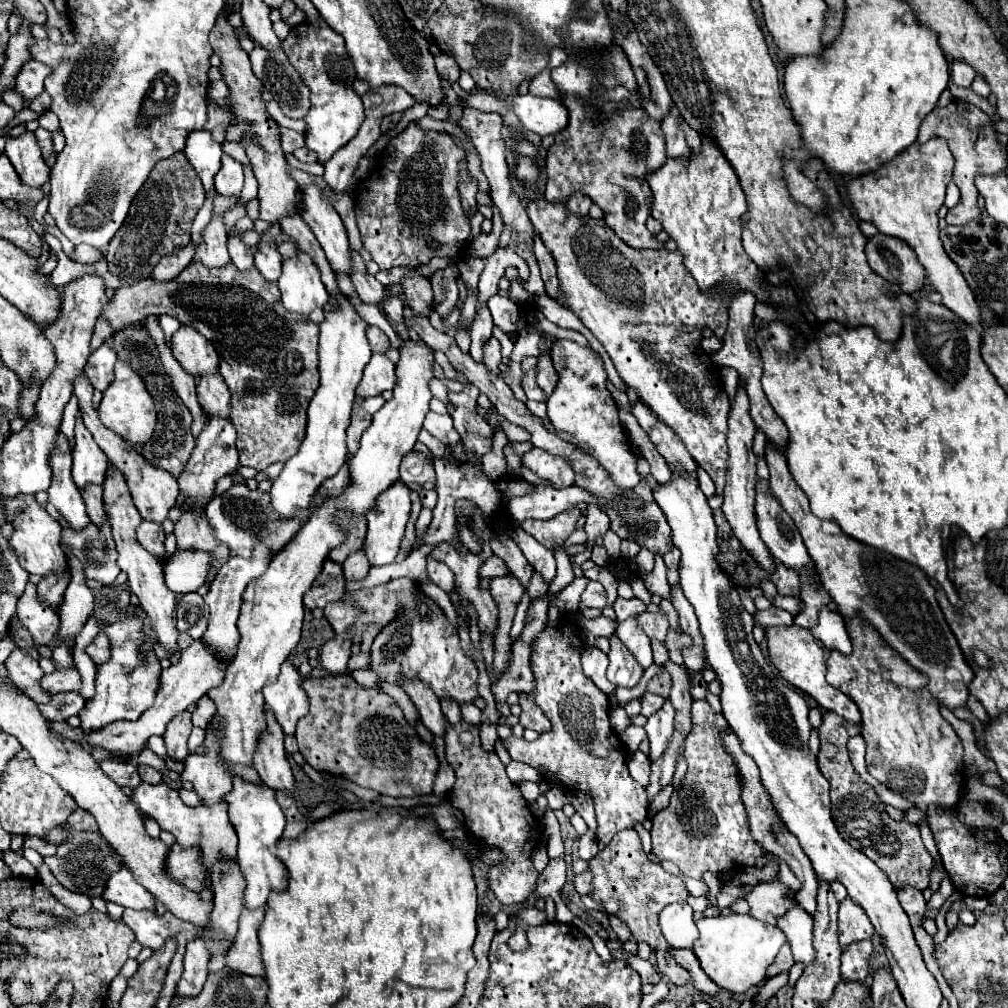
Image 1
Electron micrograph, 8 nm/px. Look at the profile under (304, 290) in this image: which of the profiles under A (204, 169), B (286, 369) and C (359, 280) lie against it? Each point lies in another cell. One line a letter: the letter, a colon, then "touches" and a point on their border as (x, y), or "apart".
A: apart
B: touches (284, 305)
C: apart

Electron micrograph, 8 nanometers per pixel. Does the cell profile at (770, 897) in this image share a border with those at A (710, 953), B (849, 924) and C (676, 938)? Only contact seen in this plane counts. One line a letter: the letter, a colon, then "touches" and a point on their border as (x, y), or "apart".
A: touches (761, 920)
B: apart
C: apart

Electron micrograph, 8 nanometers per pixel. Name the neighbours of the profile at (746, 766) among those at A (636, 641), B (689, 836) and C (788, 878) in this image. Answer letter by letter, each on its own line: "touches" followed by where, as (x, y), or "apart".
A: apart
B: touches (740, 790)
C: touches (793, 874)

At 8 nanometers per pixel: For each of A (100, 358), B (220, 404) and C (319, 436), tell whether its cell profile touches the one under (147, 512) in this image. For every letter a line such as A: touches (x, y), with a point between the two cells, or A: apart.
A: touches (89, 380)
B: apart
C: apart

